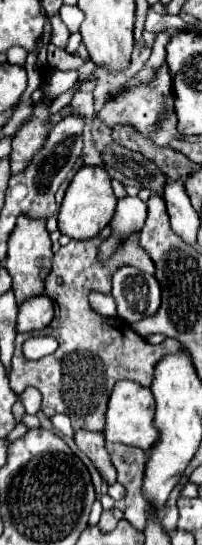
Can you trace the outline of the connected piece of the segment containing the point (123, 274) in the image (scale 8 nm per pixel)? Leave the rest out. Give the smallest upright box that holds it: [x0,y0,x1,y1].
[113,266,161,322]

